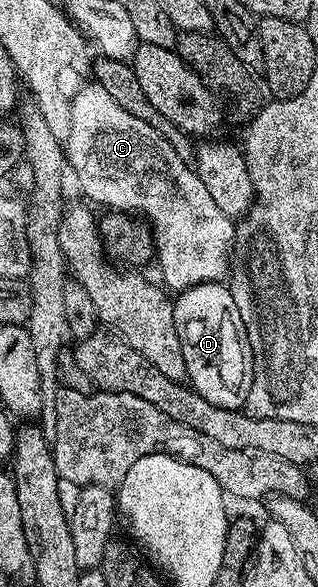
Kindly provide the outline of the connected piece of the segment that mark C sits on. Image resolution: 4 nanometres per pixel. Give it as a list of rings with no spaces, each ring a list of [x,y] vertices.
[[[85,84],[74,96],[74,100],[72,101],[72,131],[69,132],[66,139],[66,155],[67,165],[70,167],[71,173],[76,173],[77,184],[84,189],[86,197],[93,198],[93,200],[88,200],[95,203],[97,207],[99,207],[98,205],[106,206],[104,208],[107,208],[109,211],[119,211],[121,214],[142,216],[143,221],[147,223],[152,231],[155,242],[154,258],[157,263],[160,261],[160,274],[164,277],[165,282],[163,282],[163,285],[169,291],[179,292],[189,290],[191,286],[197,286],[203,282],[224,282],[229,277],[230,255],[236,240],[233,219],[224,214],[222,208],[218,208],[218,204],[214,204],[214,199],[210,196],[210,192],[206,192],[206,184],[202,184],[202,180],[196,174],[195,169],[186,165],[178,156],[178,152],[174,152],[174,148],[170,148],[170,140],[166,140],[166,136],[162,136],[154,128],[150,128],[150,124],[138,120],[138,116],[130,116],[130,112],[126,112],[126,108],[122,108],[118,104],[118,100],[114,100],[114,96],[110,96],[110,92],[106,92],[106,88],[102,88],[99,84]]]

